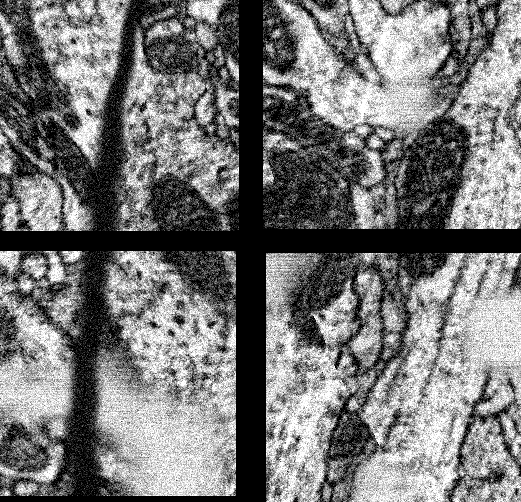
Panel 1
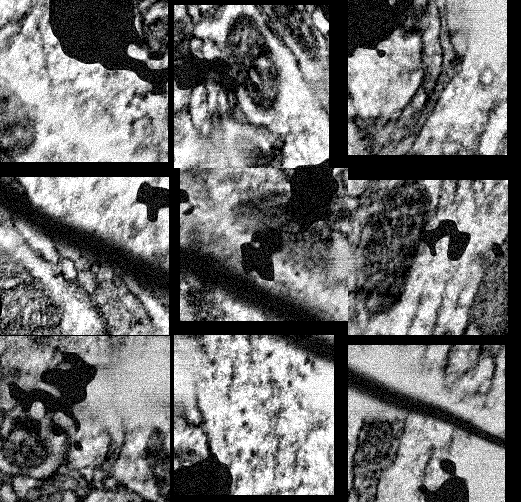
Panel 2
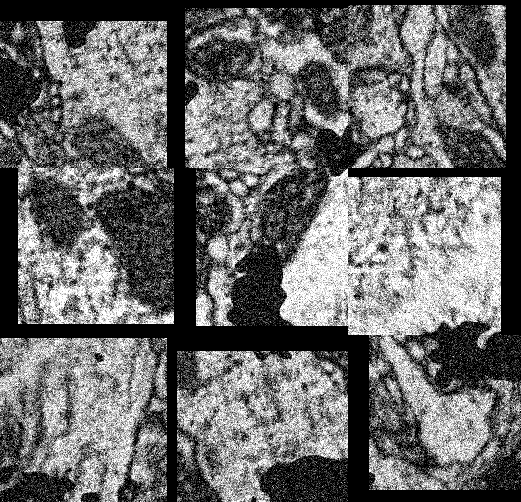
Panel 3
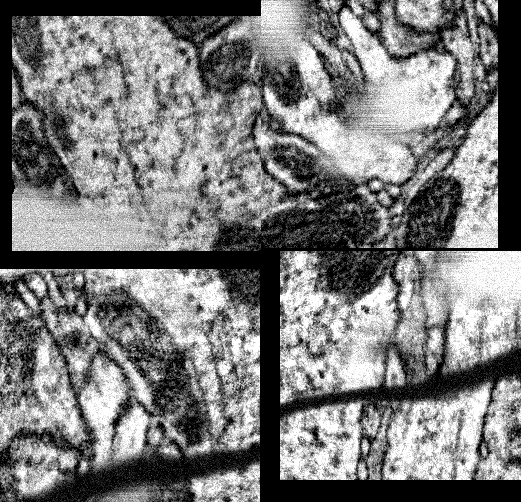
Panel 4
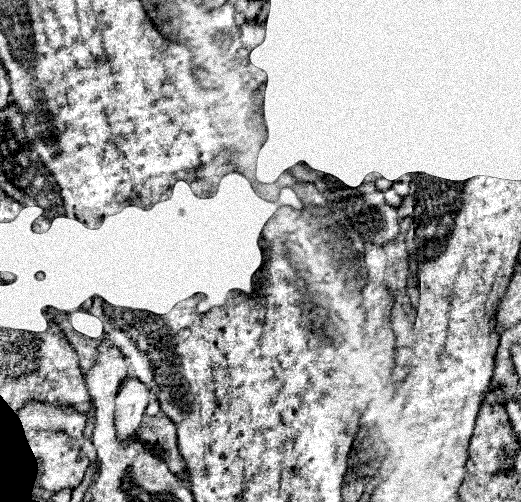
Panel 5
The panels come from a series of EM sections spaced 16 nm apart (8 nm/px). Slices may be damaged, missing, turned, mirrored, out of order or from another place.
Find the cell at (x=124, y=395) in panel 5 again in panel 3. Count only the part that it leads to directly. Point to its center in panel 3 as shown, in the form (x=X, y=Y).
(x=435, y=63)

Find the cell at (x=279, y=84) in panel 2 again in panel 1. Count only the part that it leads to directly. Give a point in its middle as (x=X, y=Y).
(x=283, y=45)

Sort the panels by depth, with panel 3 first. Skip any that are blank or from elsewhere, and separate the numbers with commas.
3, 4, 5, 1, 2

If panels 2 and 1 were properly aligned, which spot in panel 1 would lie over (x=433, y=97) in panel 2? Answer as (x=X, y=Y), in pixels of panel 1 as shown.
(x=464, y=67)

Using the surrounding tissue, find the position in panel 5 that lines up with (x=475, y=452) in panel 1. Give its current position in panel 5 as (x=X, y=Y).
(x=483, y=445)

